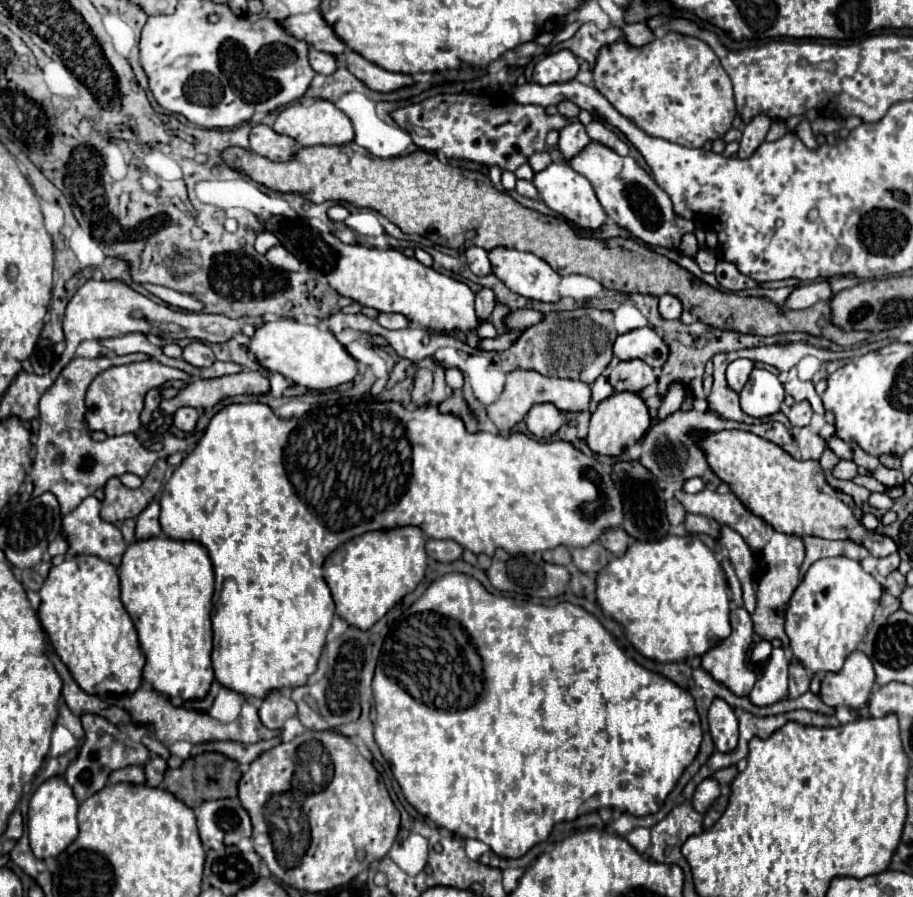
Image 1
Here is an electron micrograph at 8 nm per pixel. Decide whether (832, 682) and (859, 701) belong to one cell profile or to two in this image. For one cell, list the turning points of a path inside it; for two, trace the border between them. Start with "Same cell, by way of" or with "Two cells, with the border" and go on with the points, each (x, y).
Same cell, by way of (855, 701)

